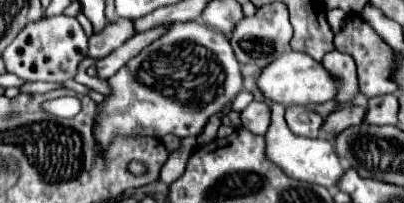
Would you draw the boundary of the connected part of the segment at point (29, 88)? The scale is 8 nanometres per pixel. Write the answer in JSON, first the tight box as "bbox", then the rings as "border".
{"bbox":[20,83,58,93],"border":[[[26,83],[24,87],[20,87],[20,91],[24,93],[38,93],[38,91],[50,91],[50,89],[58,89],[58,83]]]}

